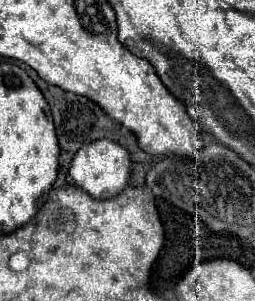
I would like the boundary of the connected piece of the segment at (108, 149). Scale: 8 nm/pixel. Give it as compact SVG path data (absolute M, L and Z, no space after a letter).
M96 140L96 142L88 142L88 146L82 146L70 164L68 174L72 176L74 184L82 190L86 190L92 198L114 198L118 196L126 186L130 186L132 180L132 160L130 160L130 152L120 146L118 142L112 140Z

